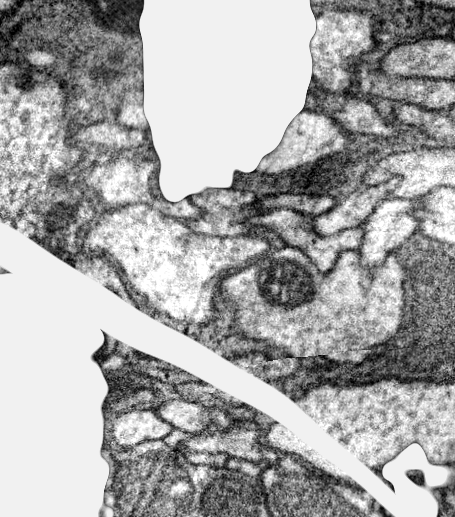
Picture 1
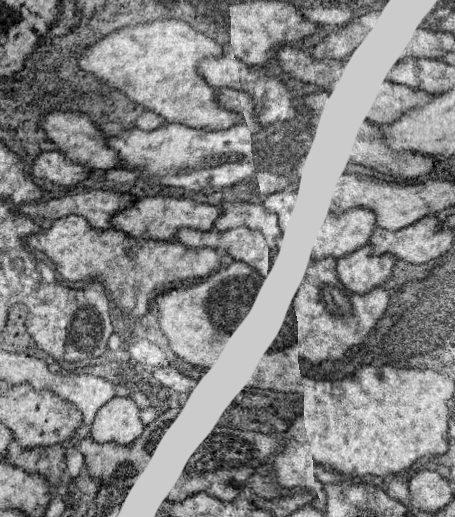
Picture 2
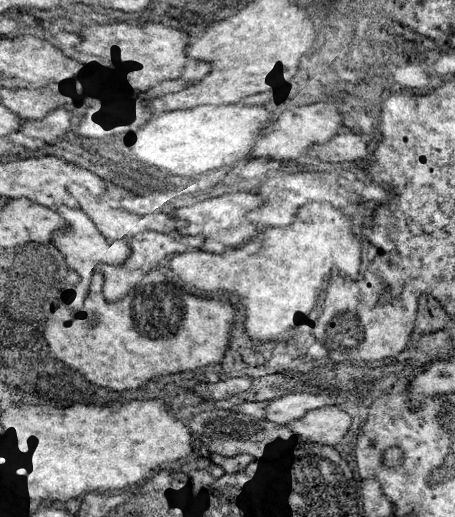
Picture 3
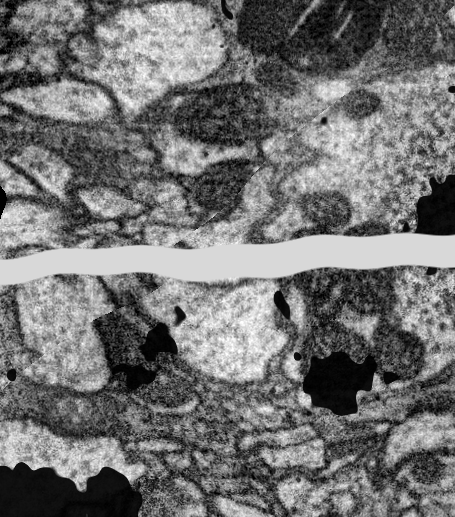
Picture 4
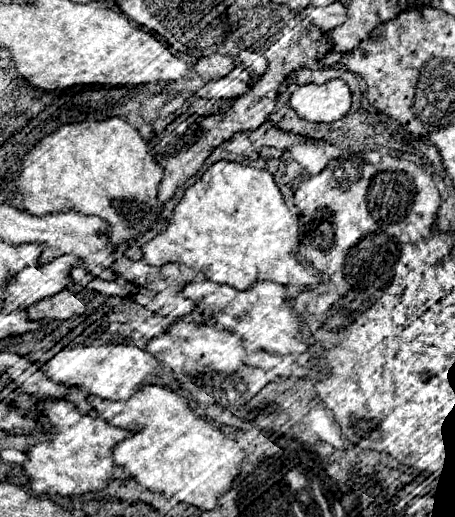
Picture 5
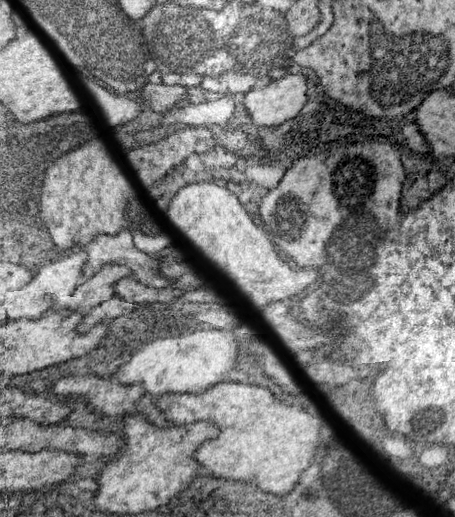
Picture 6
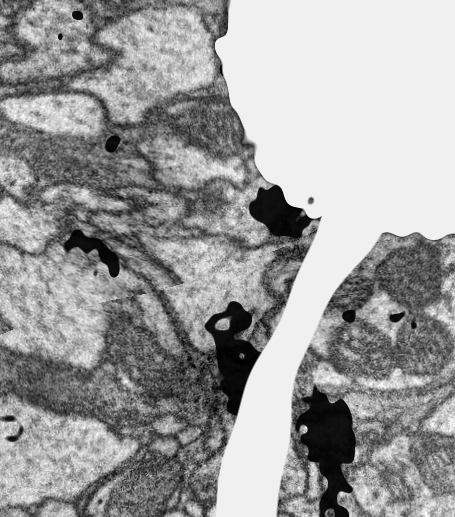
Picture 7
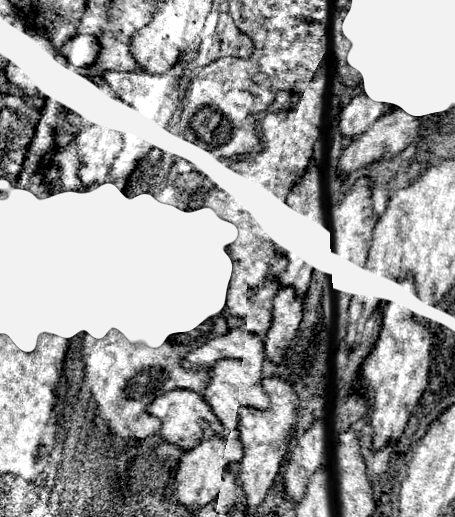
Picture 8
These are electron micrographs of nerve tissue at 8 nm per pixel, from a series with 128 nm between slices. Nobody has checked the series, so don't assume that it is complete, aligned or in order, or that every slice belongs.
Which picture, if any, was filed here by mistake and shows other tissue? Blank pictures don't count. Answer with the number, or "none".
none

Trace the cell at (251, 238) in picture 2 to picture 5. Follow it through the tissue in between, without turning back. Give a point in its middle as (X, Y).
(69, 231)

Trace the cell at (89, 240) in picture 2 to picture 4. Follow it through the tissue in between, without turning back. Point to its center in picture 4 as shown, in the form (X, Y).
(226, 339)

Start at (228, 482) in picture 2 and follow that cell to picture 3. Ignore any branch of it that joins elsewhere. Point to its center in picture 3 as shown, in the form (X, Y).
(225, 432)

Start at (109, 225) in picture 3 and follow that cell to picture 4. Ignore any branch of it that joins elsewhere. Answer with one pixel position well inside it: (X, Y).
(49, 170)

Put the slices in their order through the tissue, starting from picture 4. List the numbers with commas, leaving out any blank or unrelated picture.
4, 7, 5, 6, 1, 3, 8, 2

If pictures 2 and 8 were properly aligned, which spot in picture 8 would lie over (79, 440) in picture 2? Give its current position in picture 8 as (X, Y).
(117, 84)

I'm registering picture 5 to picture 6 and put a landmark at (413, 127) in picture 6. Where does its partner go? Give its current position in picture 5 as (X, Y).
(448, 159)

